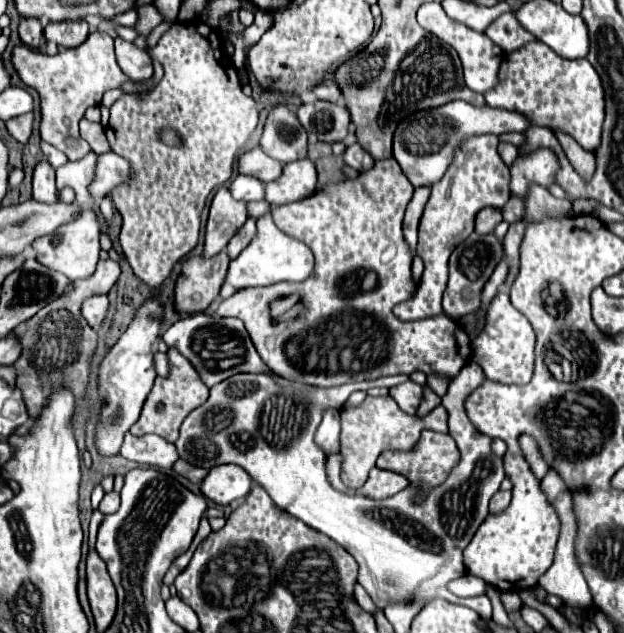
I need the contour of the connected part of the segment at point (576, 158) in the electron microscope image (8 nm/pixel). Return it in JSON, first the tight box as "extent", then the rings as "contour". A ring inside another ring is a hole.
{"extent":[555,129,595,179],"contour":[[[555,129],[557,139],[561,141],[561,147],[567,151],[567,159],[573,163],[573,167],[581,173],[581,177],[591,179],[591,173],[595,171],[595,155],[591,153],[591,169],[589,169],[589,151],[585,151],[571,135],[557,131]]]}

